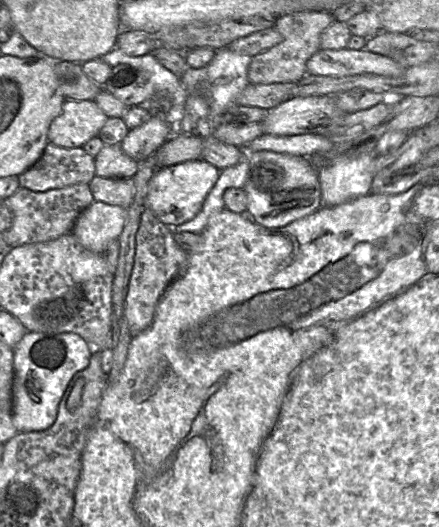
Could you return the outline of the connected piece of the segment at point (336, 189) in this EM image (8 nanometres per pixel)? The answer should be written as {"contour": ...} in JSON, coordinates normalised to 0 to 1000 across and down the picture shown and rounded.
{"contour":[[[852,290],[777,292],[724,324],[733,391],[765,391],[845,366]]]}

